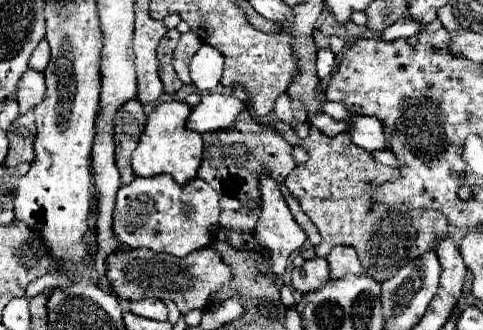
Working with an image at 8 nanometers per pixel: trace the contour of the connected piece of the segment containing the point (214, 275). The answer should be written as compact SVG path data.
M210 245L182 259L166 253L154 253L150 249L130 249L114 253L108 265L110 265L110 281L114 281L114 289L120 299L130 301L144 297L172 299L178 305L180 313L188 313L192 309L204 309L208 297L234 279L230 267L222 261L220 253Z

